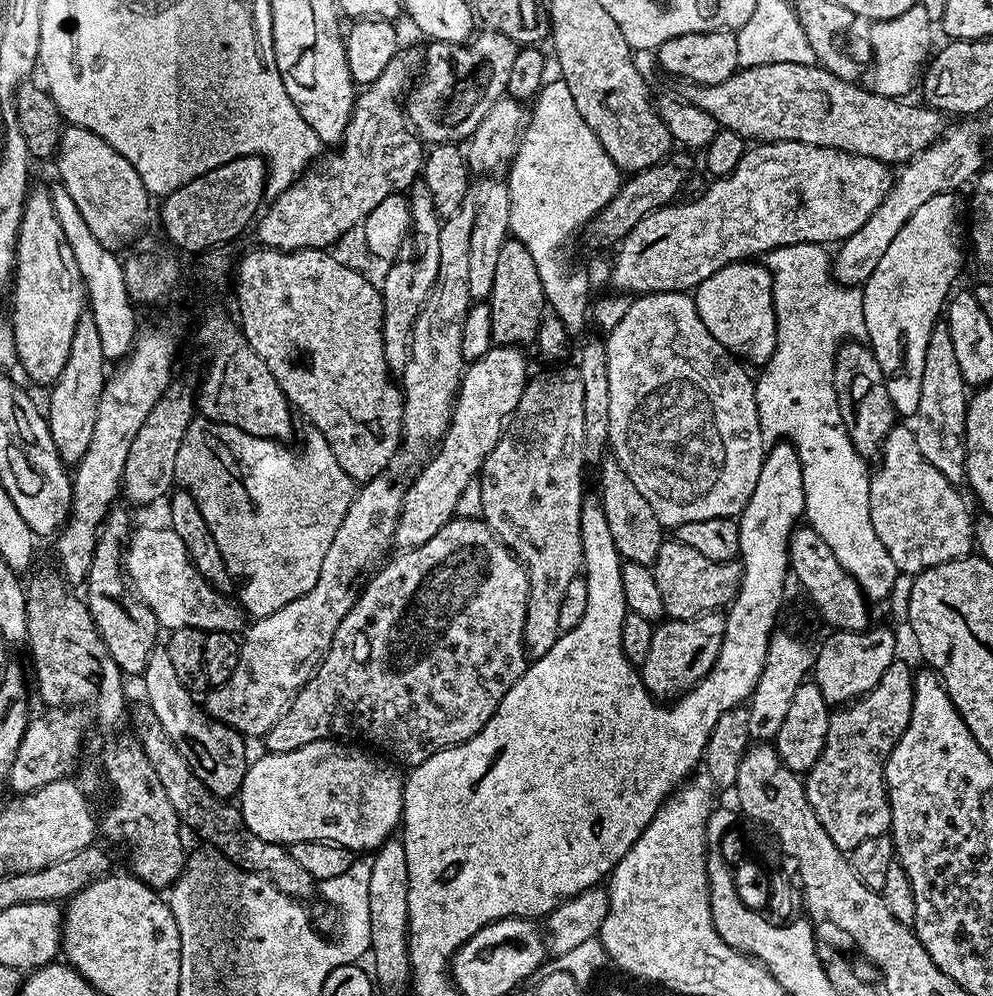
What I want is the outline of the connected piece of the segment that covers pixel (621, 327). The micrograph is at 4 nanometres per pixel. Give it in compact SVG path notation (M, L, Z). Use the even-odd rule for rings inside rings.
M650 292L637 295L631 301L622 320L614 326L611 332L607 333L606 370L610 370L610 438L608 439L610 452L615 460L620 463L622 470L626 470L630 482L634 482L634 486L638 486L642 498L646 498L646 502L650 502L650 506L654 510L654 518L658 518L661 528L665 530L674 530L686 522L706 522L712 518L730 520L739 517L744 507L750 502L750 494L754 494L754 486L758 486L758 474L762 474L766 445L758 422L756 386L753 377L748 377L744 370L745 365L735 356L726 358L727 353L728 351L724 349L722 342L718 342L718 338L714 338L714 334L710 334L710 330L706 330L706 322L702 322L696 309L696 301L687 292ZM680 334L688 336L688 364L692 364L692 368L696 368L698 378L702 378L702 380L698 380L702 386L698 386L690 378L674 378L674 380L668 380L662 384L662 380L666 376L666 368L660 368L660 366L666 366L668 362L660 362L654 358L658 358L656 354L660 350L664 350L666 346L672 348L672 342L674 340L678 342Z

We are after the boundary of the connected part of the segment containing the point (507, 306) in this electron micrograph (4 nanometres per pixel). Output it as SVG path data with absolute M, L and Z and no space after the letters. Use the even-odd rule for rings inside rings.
M510 238L502 246L502 251L498 254L498 266L494 270L494 286L492 293L488 295L486 301L490 322L492 323L492 343L496 346L525 346L531 345L539 333L541 321L546 316L546 297L542 278L538 274L538 266L534 266L534 258L530 250L523 242L515 238Z

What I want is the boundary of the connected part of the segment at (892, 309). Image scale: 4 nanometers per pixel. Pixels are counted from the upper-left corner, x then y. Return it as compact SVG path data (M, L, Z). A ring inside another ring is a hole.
M943 192L918 206L862 288L866 340L878 358L878 366L882 366L892 405L900 414L914 414L918 410L926 346L964 264L966 204L958 197L956 192Z

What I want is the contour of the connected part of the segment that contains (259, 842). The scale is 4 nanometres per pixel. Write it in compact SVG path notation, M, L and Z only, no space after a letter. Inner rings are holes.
M141 704L134 718L144 732L141 748L150 759L150 766L158 776L158 782L161 783L166 798L170 800L175 813L187 829L189 827L196 832L201 841L214 845L240 869L260 874L292 899L306 902L306 899L315 897L318 890L317 881L295 861L291 849L285 845L266 842L265 839L258 837L244 825L244 816L235 803L216 796L205 786L205 783L190 770L189 763L182 757L182 754L179 754L178 748L170 742L169 736L162 730L161 723L158 722L152 708Z

